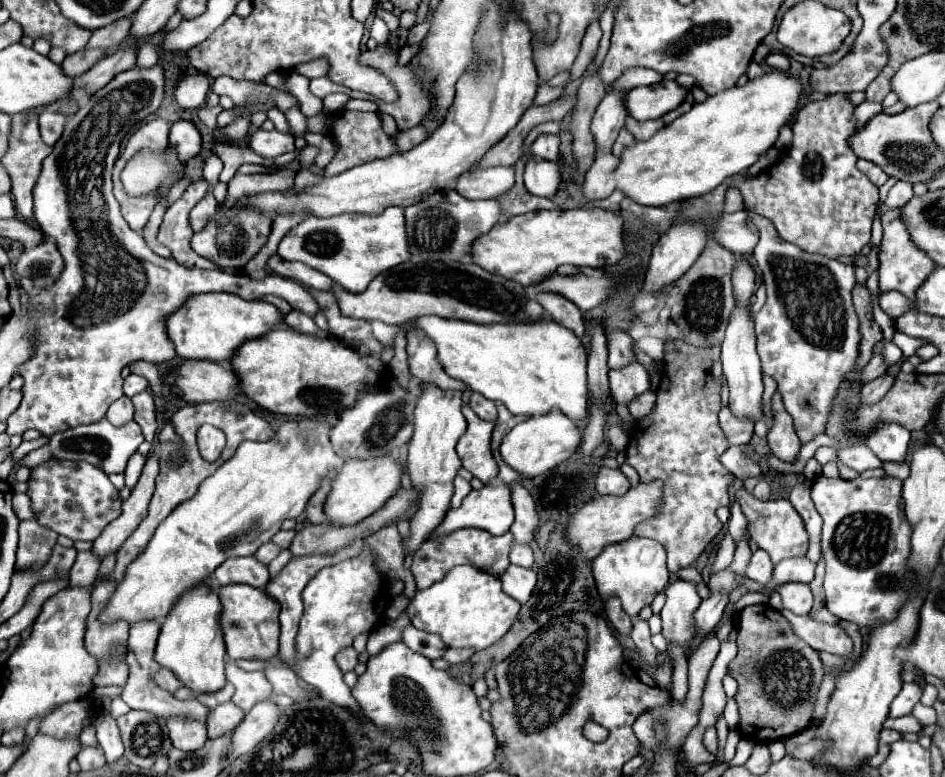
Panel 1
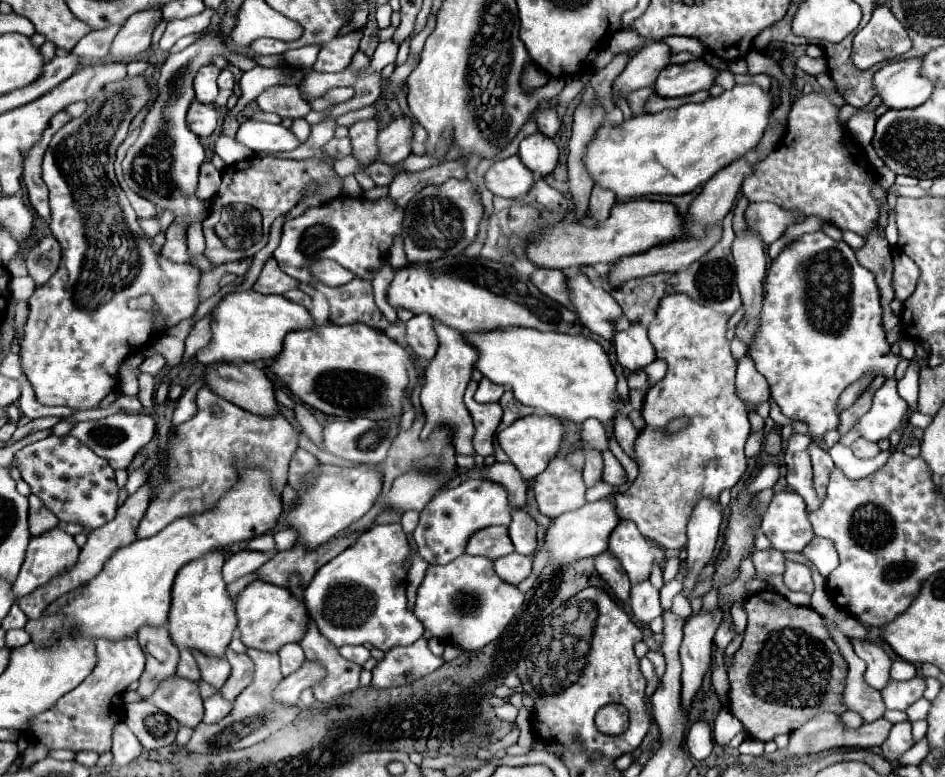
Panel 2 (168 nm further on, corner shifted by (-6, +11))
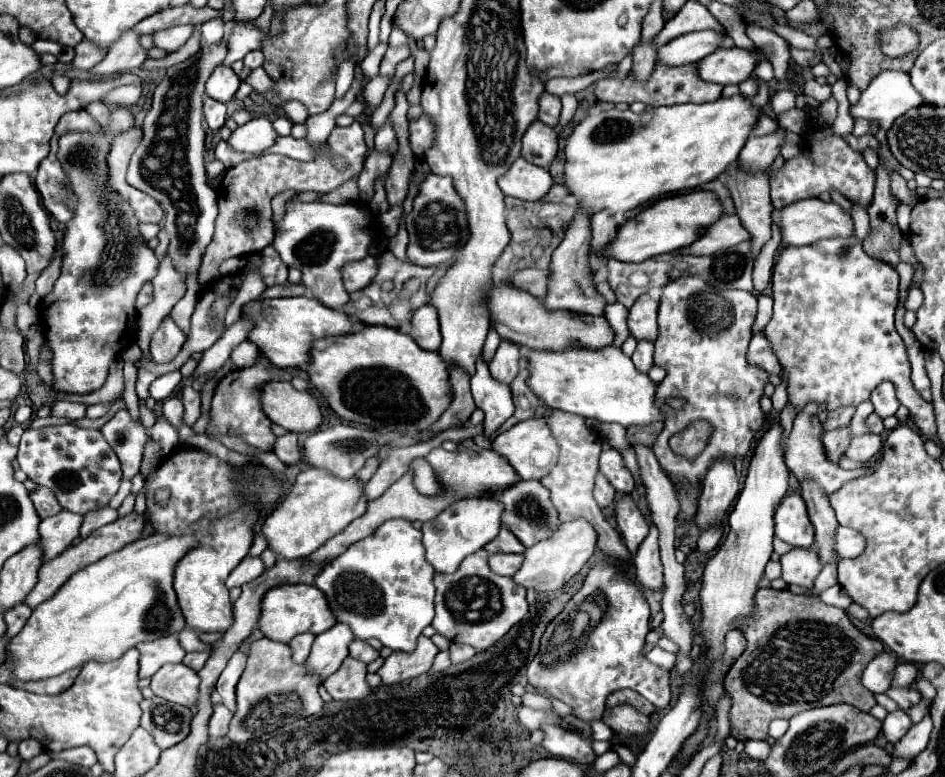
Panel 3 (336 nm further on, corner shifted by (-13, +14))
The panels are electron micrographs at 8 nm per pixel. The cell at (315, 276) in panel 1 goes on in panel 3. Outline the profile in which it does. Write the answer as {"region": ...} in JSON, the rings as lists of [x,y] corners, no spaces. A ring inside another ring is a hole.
{"region":[[[367,255],[365,259],[361,261],[353,261],[353,263],[347,263],[343,267],[343,281],[345,281],[345,289],[349,293],[353,291],[359,291],[363,287],[367,287],[373,279],[375,279],[375,273],[377,273],[377,259],[373,255]]]}

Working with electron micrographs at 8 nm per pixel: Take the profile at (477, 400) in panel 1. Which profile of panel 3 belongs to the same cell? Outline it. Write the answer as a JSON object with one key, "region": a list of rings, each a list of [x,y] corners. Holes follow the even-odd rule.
{"region":[[[501,341],[495,357],[489,363],[489,371],[497,381],[509,385],[519,371],[519,363],[521,363],[519,345],[515,345],[513,341]]]}

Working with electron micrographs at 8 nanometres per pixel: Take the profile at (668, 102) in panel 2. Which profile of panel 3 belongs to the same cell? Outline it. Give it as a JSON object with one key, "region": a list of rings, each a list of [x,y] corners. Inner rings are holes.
{"region":[[[655,65],[651,77],[647,81],[635,81],[635,77],[627,75],[621,79],[601,79],[595,83],[595,95],[599,101],[611,101],[611,103],[633,103],[643,101],[651,107],[659,105],[677,105],[677,103],[709,103],[721,97],[723,85],[719,83],[707,83],[699,77],[699,67],[695,65],[679,65],[679,67],[667,67],[667,65]]]}

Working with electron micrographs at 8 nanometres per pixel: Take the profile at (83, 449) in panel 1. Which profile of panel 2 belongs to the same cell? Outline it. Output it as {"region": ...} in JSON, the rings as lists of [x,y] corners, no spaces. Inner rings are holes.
{"region":[[[114,414],[102,420],[88,420],[88,422],[78,422],[70,434],[80,440],[84,446],[92,448],[92,452],[96,452],[98,456],[106,458],[108,464],[118,470],[118,468],[128,468],[130,462],[134,460],[134,454],[146,446],[152,438],[154,438],[156,426],[154,426],[154,418],[148,414]]]}

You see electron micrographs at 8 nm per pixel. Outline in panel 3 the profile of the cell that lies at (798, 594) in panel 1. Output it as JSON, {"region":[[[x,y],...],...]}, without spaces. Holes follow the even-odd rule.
{"region":[[[795,547],[781,557],[781,579],[787,585],[801,585],[811,589],[815,577],[821,571],[821,561],[815,551]]]}

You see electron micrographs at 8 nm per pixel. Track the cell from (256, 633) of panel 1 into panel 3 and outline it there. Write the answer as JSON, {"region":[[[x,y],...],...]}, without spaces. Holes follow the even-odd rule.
{"region":[[[281,585],[263,597],[261,603],[261,617],[259,617],[259,629],[263,631],[265,637],[279,641],[279,643],[289,643],[295,635],[299,633],[313,633],[319,635],[335,625],[335,615],[331,613],[331,607],[327,605],[327,597],[321,589],[315,585]]]}

